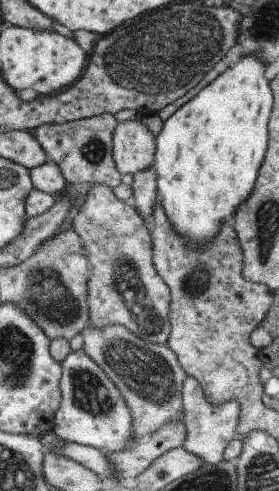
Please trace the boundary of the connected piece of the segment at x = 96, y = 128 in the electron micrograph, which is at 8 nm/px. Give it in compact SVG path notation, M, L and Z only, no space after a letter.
M105 113L67 124L45 124L34 133L39 143L43 145L49 160L57 163L69 185L81 183L87 187L101 184L115 188L122 185L123 177L114 159L114 135L118 125L119 121L115 115Z

